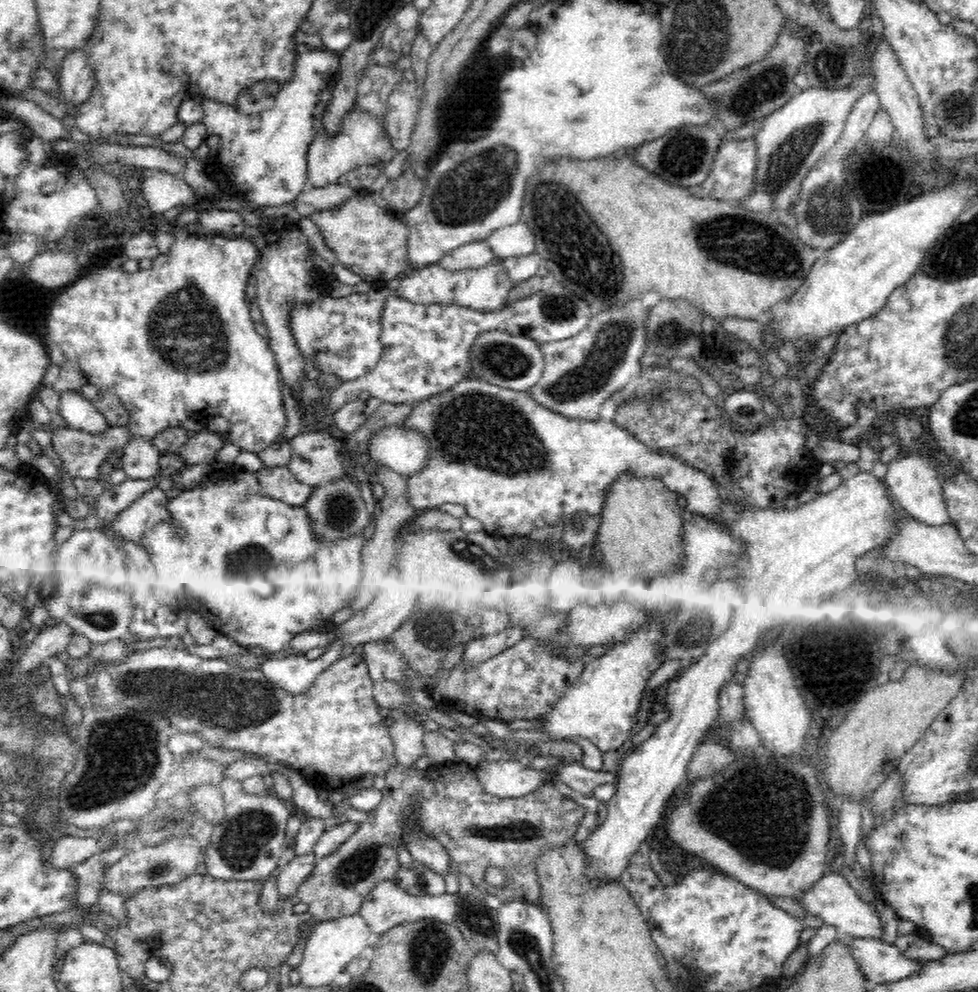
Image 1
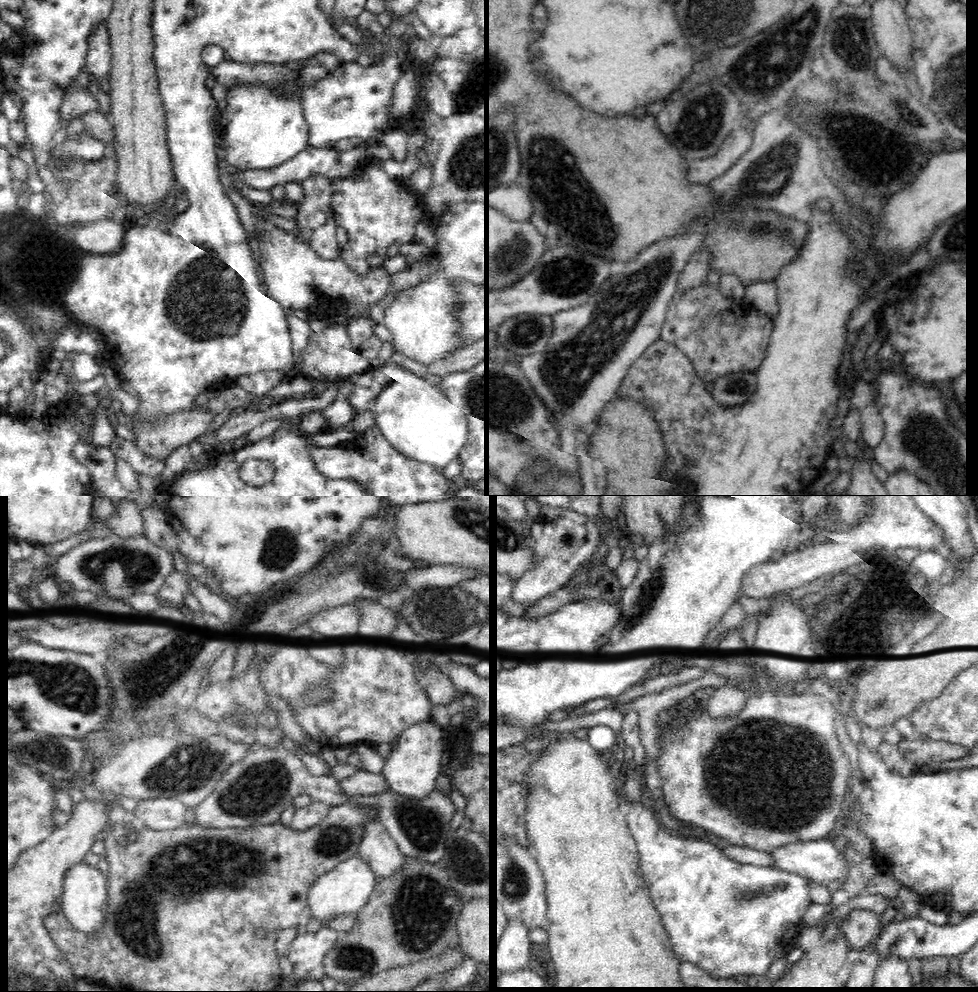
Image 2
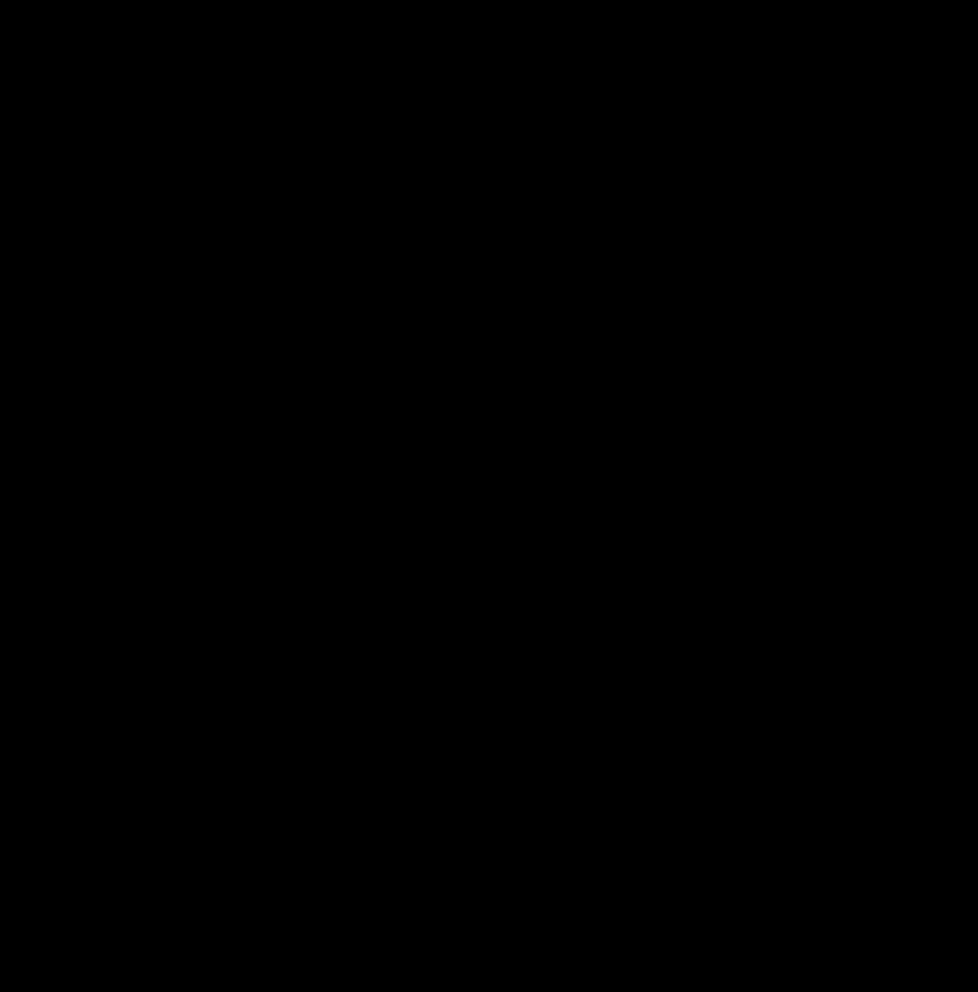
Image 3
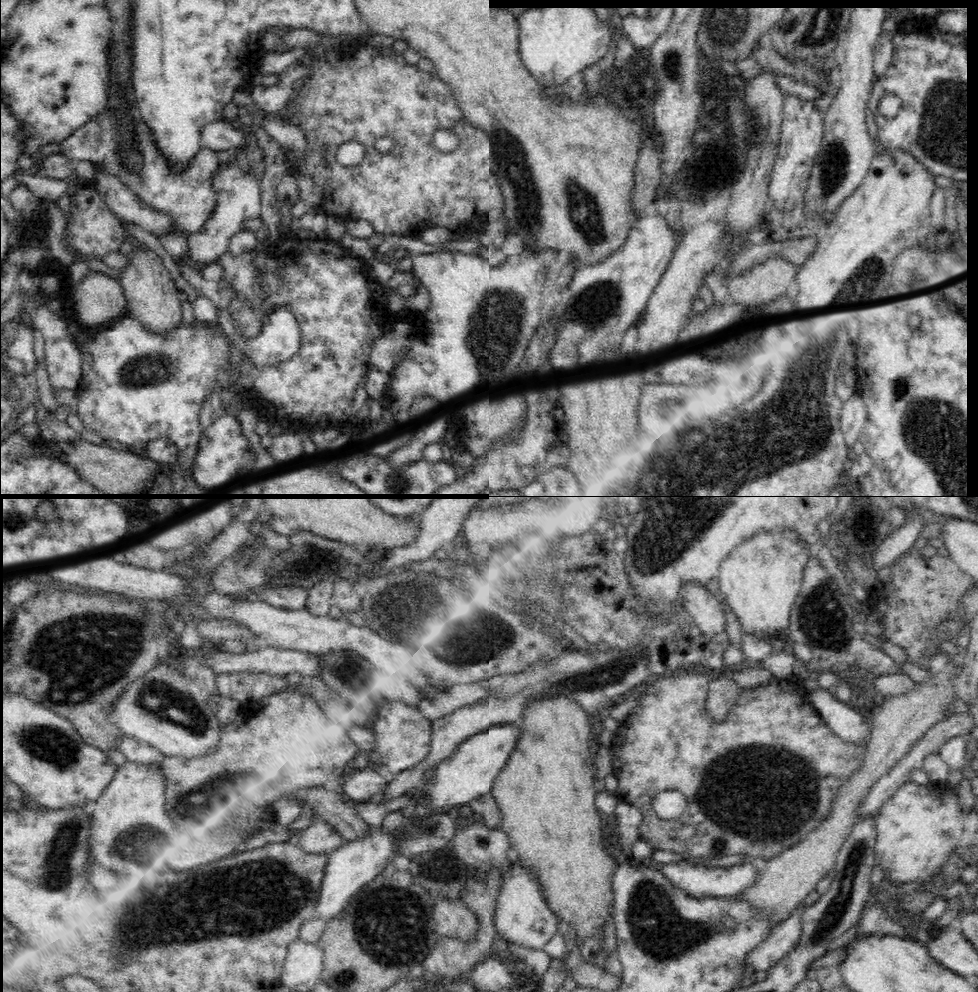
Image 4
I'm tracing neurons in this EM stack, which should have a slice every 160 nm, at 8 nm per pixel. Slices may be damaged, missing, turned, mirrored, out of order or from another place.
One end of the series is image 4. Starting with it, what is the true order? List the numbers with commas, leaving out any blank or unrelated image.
4, 2, 1

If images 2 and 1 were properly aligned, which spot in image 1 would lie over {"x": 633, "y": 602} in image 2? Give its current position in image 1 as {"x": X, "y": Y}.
{"x": 618, "y": 612}

